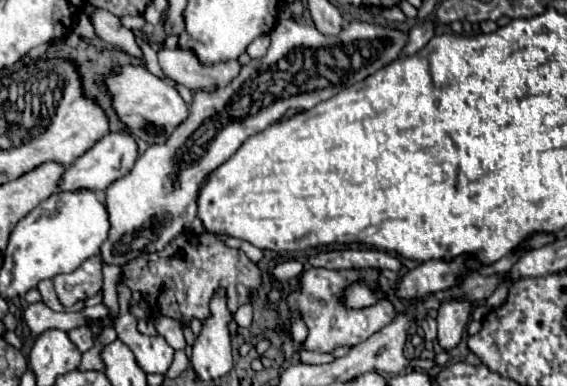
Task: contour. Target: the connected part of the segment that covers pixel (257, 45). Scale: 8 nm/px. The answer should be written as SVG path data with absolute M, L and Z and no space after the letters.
M261 34L257 40L253 40L249 46L247 46L247 54L251 58L261 58L269 48L269 34Z

